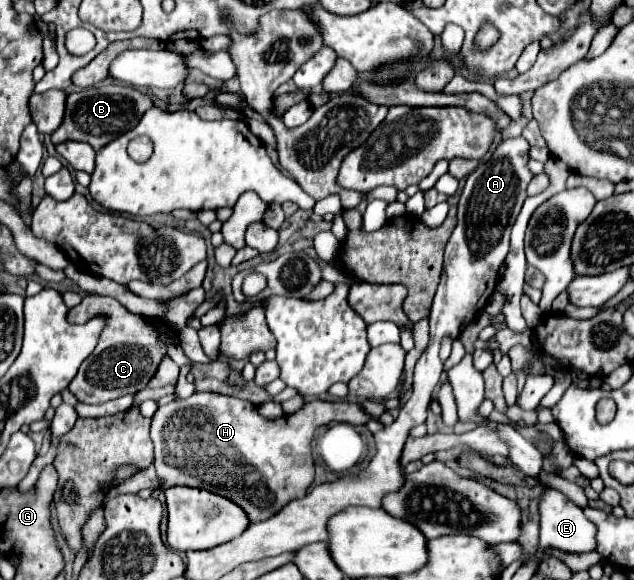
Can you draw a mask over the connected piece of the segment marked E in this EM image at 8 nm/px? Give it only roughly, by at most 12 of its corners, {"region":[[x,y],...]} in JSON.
{"region":[[545,489],[541,551],[597,549],[597,527],[579,505]]}

